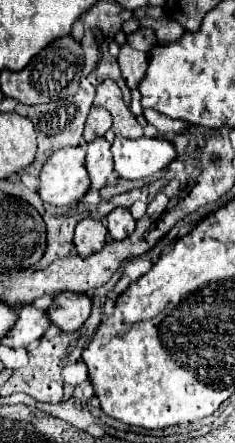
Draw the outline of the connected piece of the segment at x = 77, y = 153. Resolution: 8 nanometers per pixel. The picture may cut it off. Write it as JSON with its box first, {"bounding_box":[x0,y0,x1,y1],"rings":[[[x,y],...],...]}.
{"bounding_box":[39,147,89,205],"rings":[[[63,147],[55,151],[39,173],[39,197],[51,205],[73,205],[89,189],[85,149]]]}

